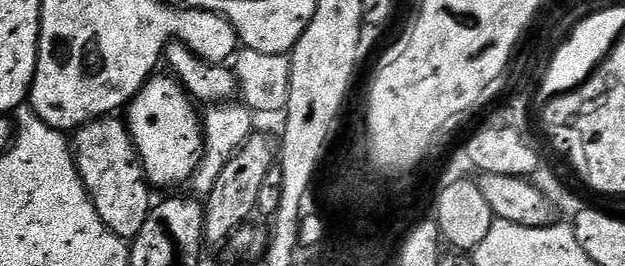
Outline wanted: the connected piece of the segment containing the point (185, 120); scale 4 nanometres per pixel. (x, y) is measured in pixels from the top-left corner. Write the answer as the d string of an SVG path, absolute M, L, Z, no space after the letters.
M157 73L150 77L139 89L136 97L129 100L127 108L129 136L132 137L137 156L141 159L141 168L145 170L145 177L154 188L173 187L176 183L183 182L186 184L192 180L197 166L201 163L201 157L205 154L203 123L199 118L199 111L197 115L196 109L193 108L194 100L176 78L161 74Z

